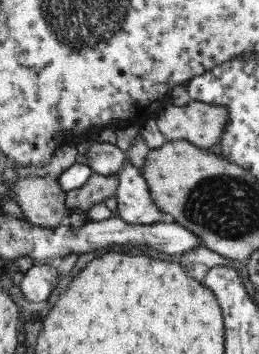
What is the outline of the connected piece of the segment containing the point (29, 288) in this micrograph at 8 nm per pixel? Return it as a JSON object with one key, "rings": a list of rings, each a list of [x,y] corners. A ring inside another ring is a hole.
{"rings":[[[50,262],[36,263],[19,284],[22,297],[30,303],[40,303],[50,297],[50,293],[58,285],[56,268]]]}

